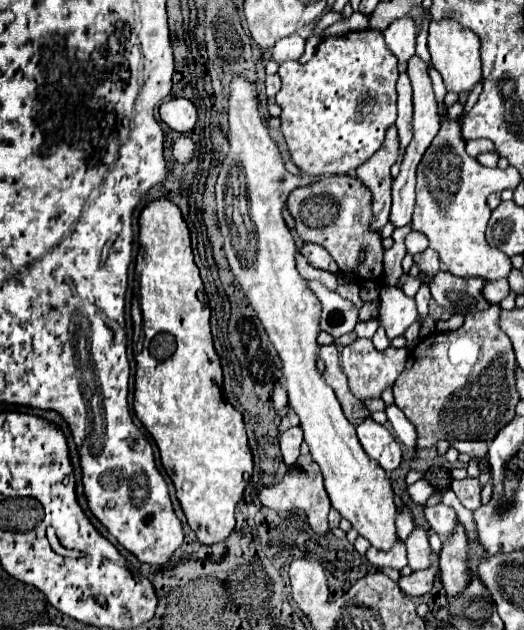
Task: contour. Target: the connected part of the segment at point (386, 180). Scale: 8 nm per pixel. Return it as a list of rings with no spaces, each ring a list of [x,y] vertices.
[[[388,128],[384,136],[384,148],[372,156],[372,160],[364,162],[358,170],[356,176],[364,186],[372,190],[372,228],[380,230],[382,226],[388,224],[390,216],[390,188],[392,188],[392,176],[390,176],[390,166],[398,158],[398,136],[396,128]]]

